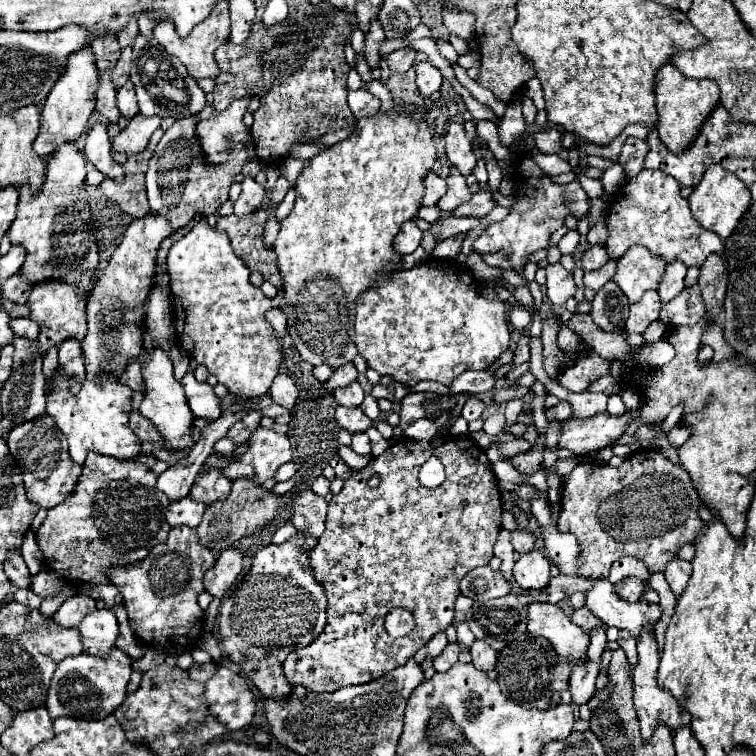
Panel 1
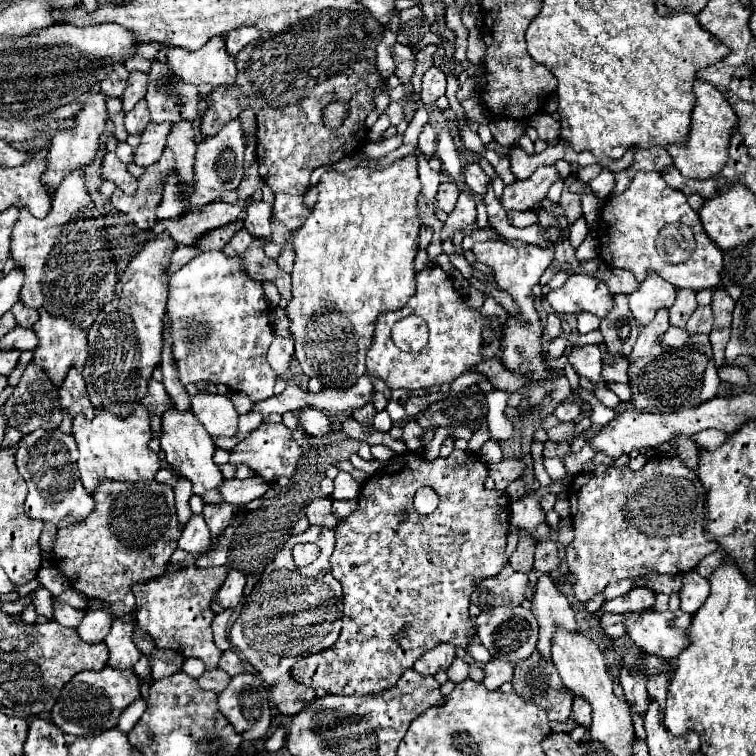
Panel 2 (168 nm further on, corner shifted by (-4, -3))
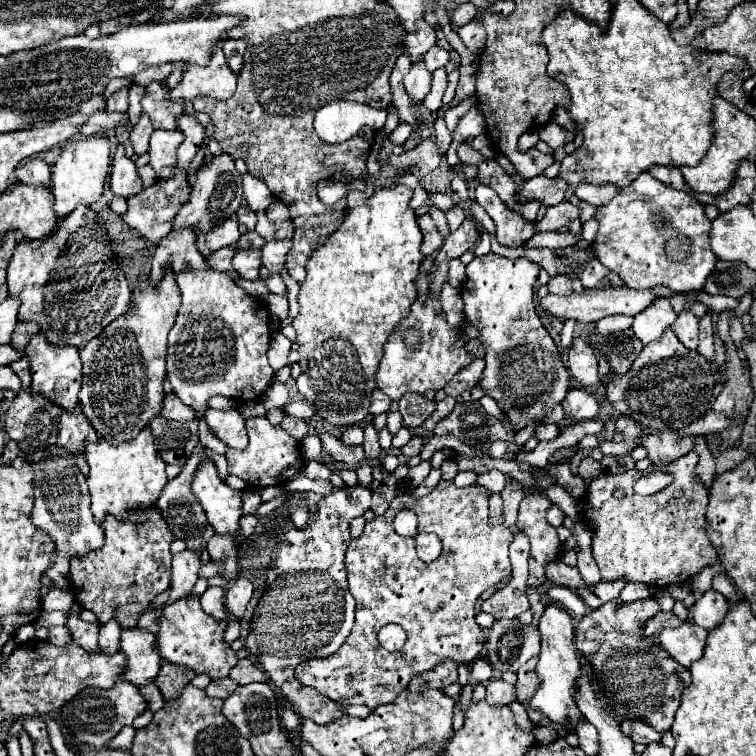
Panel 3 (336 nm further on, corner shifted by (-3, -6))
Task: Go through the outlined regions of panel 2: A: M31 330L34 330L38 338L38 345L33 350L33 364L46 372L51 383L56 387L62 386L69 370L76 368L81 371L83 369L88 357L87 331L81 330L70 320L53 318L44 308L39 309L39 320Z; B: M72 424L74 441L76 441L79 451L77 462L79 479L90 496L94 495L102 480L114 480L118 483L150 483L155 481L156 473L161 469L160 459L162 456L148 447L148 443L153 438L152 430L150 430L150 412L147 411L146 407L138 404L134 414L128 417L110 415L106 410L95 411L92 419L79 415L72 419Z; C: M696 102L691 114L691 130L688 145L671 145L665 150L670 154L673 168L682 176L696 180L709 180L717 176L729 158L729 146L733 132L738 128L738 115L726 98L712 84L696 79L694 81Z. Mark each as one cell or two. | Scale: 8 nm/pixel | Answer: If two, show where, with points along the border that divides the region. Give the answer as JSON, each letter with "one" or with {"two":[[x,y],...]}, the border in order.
{"A":"one","B":"one","C":"one"}

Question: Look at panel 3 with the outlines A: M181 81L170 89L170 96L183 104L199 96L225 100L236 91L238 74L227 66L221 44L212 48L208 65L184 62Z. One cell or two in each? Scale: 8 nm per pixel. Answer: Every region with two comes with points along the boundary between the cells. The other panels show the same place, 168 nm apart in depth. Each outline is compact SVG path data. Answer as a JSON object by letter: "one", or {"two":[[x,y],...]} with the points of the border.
{"A":"one"}

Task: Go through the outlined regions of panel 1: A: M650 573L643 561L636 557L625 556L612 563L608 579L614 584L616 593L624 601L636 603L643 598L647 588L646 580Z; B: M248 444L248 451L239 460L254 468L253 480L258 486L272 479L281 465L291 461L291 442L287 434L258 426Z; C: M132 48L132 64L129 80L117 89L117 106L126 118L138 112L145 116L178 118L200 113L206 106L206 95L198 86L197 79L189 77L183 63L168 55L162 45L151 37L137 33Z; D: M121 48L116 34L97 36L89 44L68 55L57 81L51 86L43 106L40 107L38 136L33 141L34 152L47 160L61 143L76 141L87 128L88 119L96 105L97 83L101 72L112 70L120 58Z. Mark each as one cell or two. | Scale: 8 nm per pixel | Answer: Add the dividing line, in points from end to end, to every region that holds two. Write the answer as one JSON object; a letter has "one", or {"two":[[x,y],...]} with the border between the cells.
{"A":{"two":[[645,582],[637,576],[630,575],[614,584]]},"B":"one","C":{"two":[[128,80],[133,84],[139,111]]},"D":{"two":[[89,43],[94,63],[101,71]]}}

